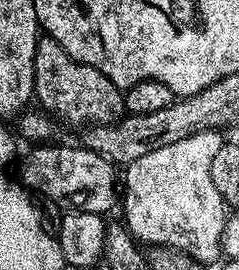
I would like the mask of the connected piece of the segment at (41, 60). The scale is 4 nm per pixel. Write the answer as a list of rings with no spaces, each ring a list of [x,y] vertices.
[[[41,37],[36,46],[35,98],[39,106],[51,113],[57,120],[79,125],[106,125],[115,123],[125,114],[124,97],[121,88],[115,87],[98,69],[74,61],[58,41]]]

